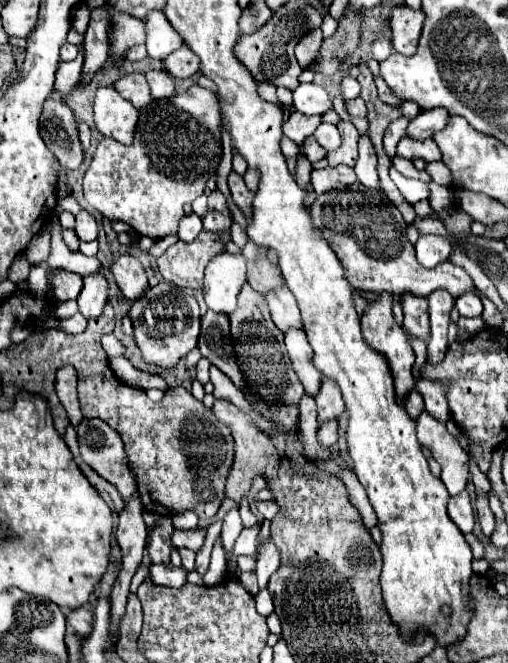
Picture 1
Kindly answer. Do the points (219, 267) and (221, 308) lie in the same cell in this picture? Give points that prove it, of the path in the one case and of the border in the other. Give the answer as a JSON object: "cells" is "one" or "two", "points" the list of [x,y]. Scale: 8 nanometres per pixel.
{"cells":"one","points":[[217,288]]}

